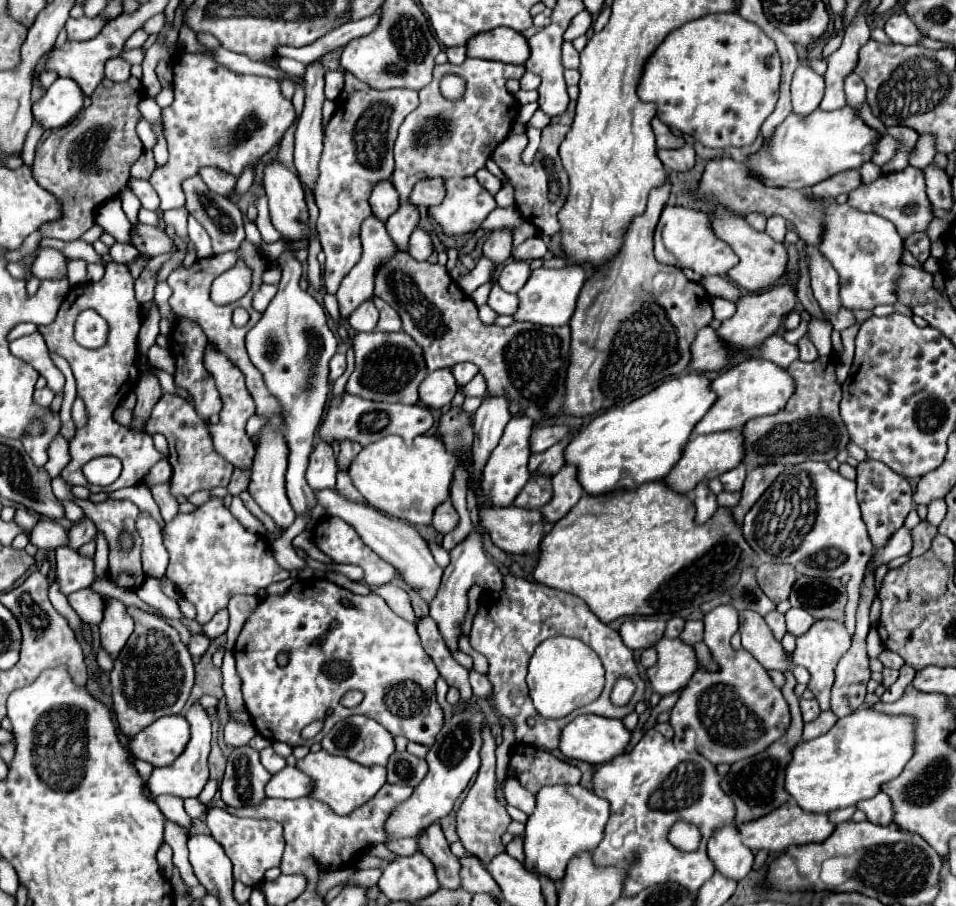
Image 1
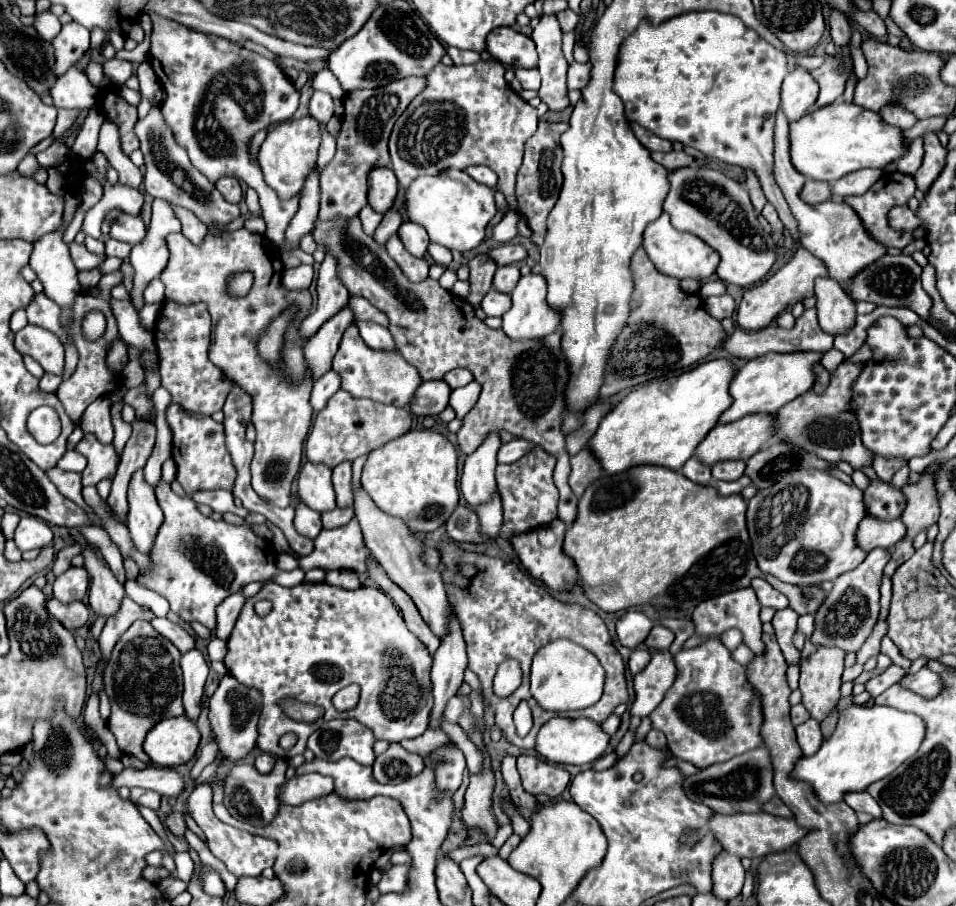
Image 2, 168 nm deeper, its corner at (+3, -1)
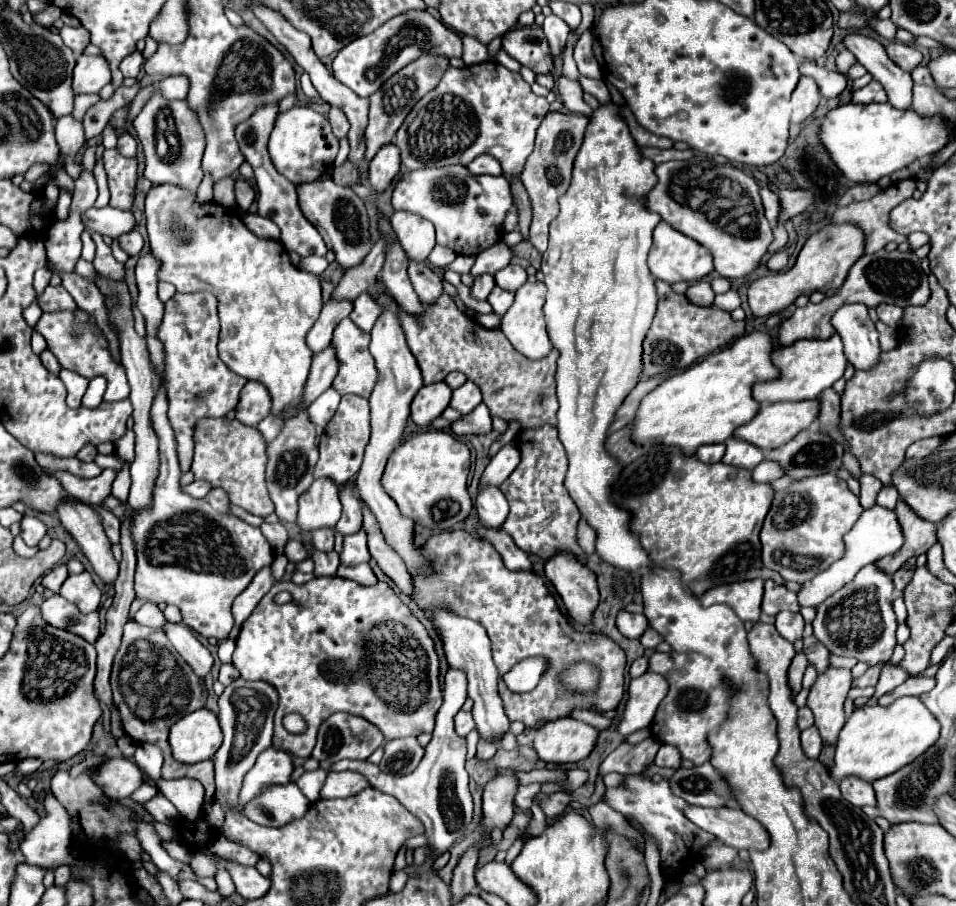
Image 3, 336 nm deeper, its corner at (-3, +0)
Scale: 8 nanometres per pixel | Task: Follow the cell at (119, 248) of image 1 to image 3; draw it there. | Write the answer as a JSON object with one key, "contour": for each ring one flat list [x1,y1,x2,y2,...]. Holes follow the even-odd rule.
{"contour":[[138,228,122,234,118,240,120,240,122,250,126,250,130,256,140,254,140,250,142,250,142,246,144,246,144,238,142,238,142,234,138,232]]}

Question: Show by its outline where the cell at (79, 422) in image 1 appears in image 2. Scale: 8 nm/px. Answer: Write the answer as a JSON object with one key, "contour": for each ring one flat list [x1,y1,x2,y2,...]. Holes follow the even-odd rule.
{"contour":[[100,397,88,405,88,409,84,411,84,415,80,419,82,431,96,435,100,443,112,443,112,437,114,437,108,409,110,409,110,399]]}

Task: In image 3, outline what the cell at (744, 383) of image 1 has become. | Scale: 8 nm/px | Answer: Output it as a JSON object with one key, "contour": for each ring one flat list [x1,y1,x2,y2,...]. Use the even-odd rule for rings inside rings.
{"contour":[[838,334,830,336,828,340,796,340,790,346,780,346,772,354,774,364,780,368,780,378,770,380,770,382,758,382,754,386,754,398,758,402,770,404,770,402,798,402,798,400,812,400,818,398,820,392,830,388,836,380,842,378,846,370,846,356,844,356,844,346]]}

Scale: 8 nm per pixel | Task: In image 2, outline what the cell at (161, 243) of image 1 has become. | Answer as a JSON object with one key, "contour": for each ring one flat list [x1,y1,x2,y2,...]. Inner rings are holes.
{"contour":[[120,215,110,229,110,237,114,235,114,239,130,243,130,245,138,245,144,241,146,237,146,225,144,221,136,215]]}

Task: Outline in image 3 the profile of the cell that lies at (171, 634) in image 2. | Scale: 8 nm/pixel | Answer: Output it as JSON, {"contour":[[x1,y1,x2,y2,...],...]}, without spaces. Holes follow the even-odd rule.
{"contour":[[146,602,134,616,132,616,134,622,138,624,144,624,144,626,150,626,150,628,162,628,162,624,166,622,164,620,164,614,160,612,160,608,156,604,150,604]]}

